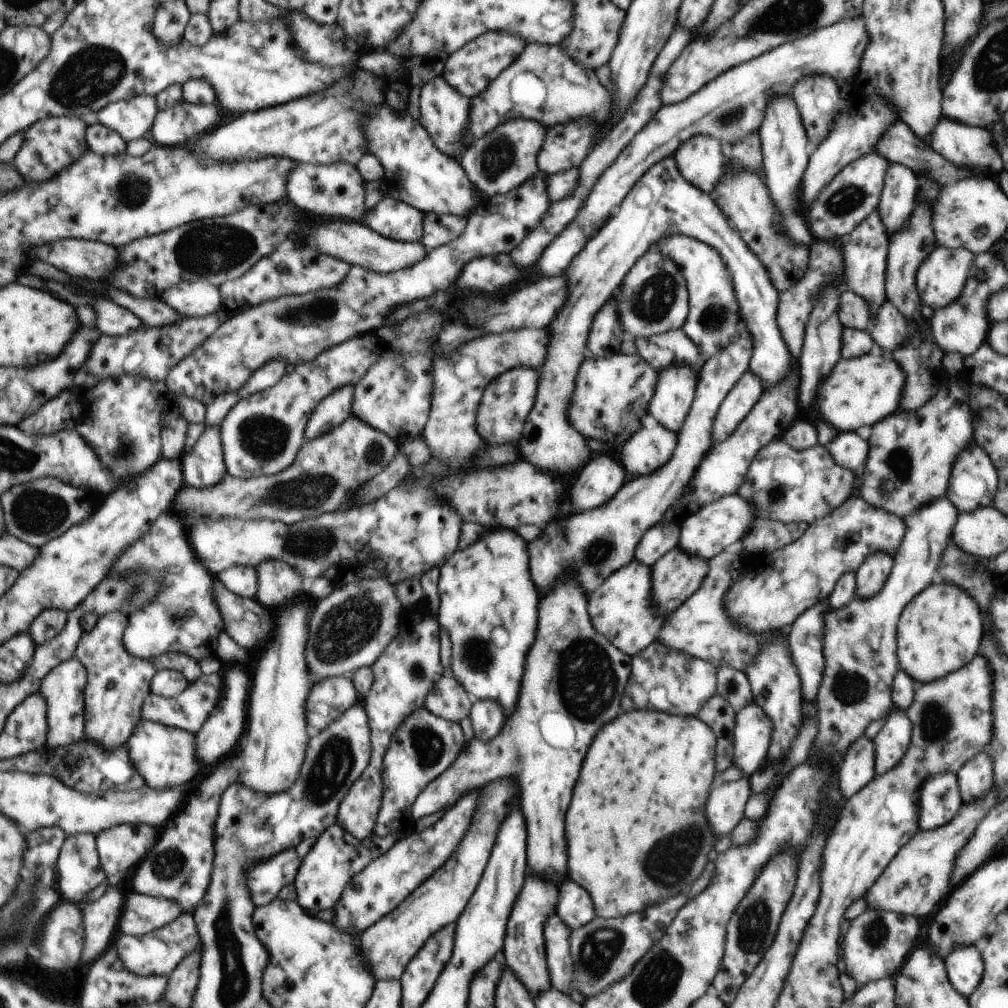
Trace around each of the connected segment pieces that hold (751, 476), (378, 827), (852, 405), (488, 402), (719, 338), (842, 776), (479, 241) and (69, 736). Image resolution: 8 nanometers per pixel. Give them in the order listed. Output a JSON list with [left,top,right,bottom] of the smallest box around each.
[[736,439,855,525],[373,708,465,837],[811,350,904,433],[478,368,538,444],[656,236,741,358],[836,736,875,798],[164,174,551,407],[39,658,87,748]]

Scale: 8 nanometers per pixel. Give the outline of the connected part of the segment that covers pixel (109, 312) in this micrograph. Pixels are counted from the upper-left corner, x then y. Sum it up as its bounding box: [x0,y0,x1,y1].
[92,298,143,337]

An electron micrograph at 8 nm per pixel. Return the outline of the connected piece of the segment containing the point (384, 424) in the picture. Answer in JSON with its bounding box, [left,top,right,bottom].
[354,356,432,447]

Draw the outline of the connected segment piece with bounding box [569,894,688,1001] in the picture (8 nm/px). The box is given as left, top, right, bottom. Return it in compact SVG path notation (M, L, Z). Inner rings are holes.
M684 894L670 897L664 904L651 906L642 914L630 914L630 916L614 918L614 920L592 920L590 924L572 930L571 958L573 960L572 986L576 993L583 995L583 1001L590 997L596 997L605 988L627 977L634 965L664 936L670 920L688 902Z

